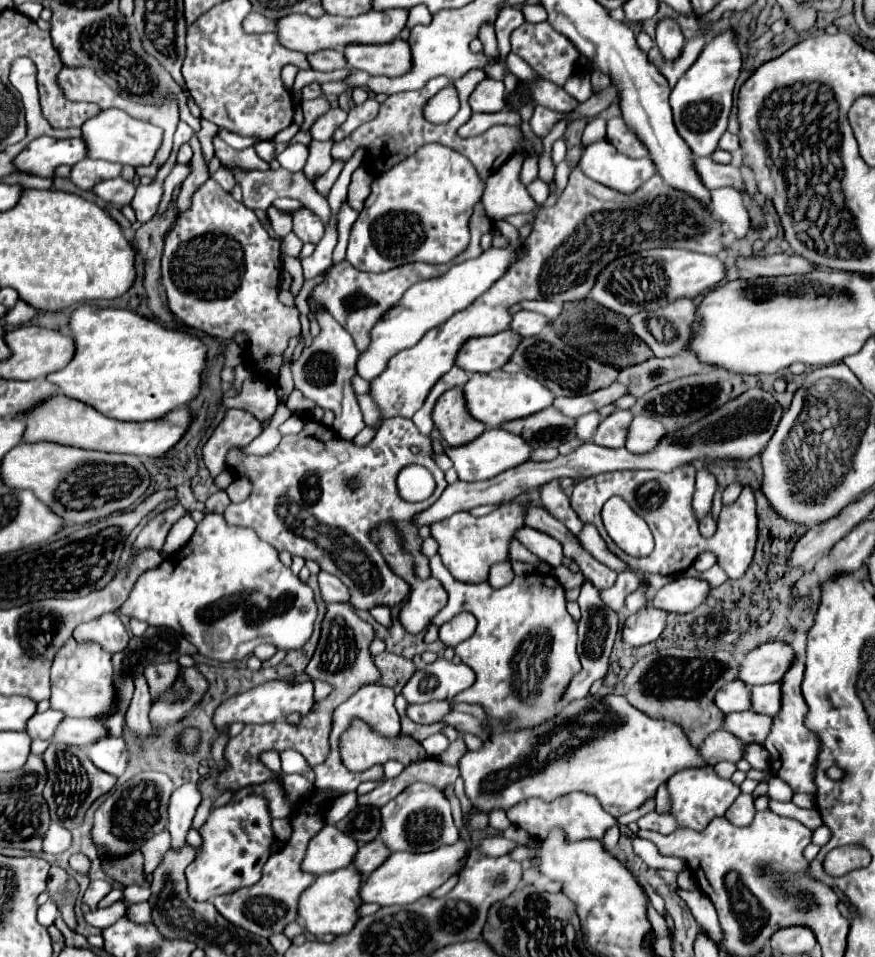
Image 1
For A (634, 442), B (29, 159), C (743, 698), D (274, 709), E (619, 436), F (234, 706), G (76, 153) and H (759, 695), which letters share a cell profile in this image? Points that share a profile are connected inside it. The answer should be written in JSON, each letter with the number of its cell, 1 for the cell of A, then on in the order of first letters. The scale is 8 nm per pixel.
{"A":1,"B":2,"C":3,"D":4,"E":5,"F":4,"G":2,"H":6}

